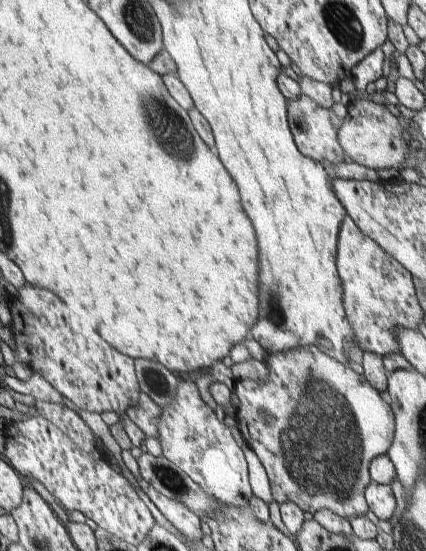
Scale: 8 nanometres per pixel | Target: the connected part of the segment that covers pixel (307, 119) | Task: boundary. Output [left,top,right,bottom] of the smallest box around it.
[288,94,345,175]

